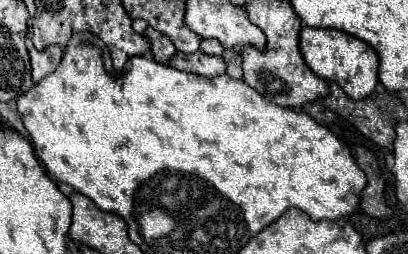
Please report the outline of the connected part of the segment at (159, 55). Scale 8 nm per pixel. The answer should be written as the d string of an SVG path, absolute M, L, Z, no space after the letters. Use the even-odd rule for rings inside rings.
M147 27L145 35L151 39L151 53L153 53L155 61L159 61L159 63L167 65L165 61L169 61L169 59L177 53L177 49L175 49L175 45L171 43L171 39L169 39L169 37L165 37L163 33L159 33L159 31L155 31L155 29L151 29L151 27Z

